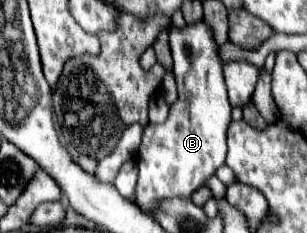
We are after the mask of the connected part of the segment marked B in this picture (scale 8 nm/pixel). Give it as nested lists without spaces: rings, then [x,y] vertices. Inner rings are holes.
[[[206,23],[186,25],[178,31],[170,27],[170,49],[174,57],[174,77],[178,83],[178,99],[170,105],[168,119],[158,125],[148,125],[138,149],[138,183],[134,201],[152,215],[164,199],[190,199],[192,193],[214,177],[216,169],[226,161],[226,129],[232,121],[218,45],[210,39]]]

